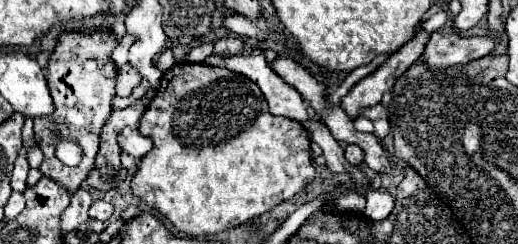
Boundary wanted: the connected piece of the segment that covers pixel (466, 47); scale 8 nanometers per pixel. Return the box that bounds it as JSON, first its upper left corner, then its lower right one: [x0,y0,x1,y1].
[423,33,495,69]

